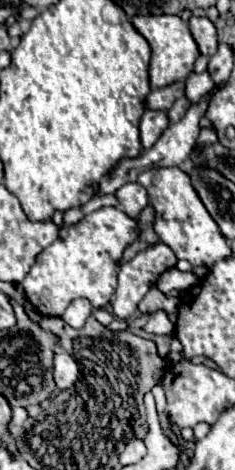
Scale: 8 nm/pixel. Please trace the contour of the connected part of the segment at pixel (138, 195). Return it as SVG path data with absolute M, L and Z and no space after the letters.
M124 184L122 188L118 188L118 192L114 196L118 196L120 208L130 218L138 218L142 208L148 204L148 194L140 184Z

